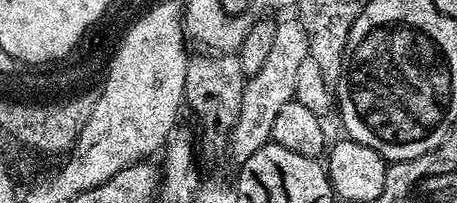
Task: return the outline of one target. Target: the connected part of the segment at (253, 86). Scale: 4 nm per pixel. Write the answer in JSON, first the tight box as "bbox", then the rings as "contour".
{"bbox":[230,16,308,163],"contour":[[[292,16],[285,22],[275,23],[274,44],[270,47],[270,56],[262,63],[262,68],[247,79],[242,92],[241,111],[238,112],[237,122],[231,130],[230,154],[236,157],[237,163],[242,163],[258,148],[262,148],[272,137],[274,120],[278,117],[278,111],[287,102],[296,97],[296,85],[298,84],[298,64],[308,56],[308,37],[302,28],[299,17]]]}

